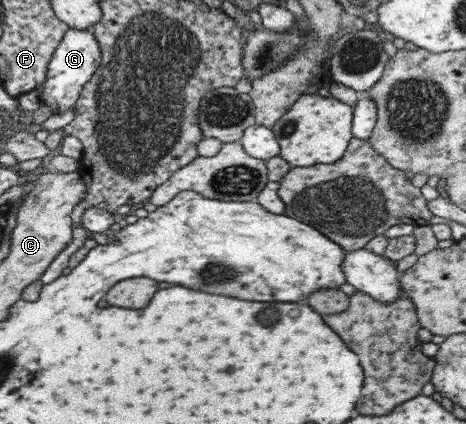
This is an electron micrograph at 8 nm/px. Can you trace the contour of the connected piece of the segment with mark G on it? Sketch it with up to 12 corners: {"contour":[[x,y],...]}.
{"contour":[[66,30],[52,51],[39,102],[71,110],[100,49],[90,30]]}

